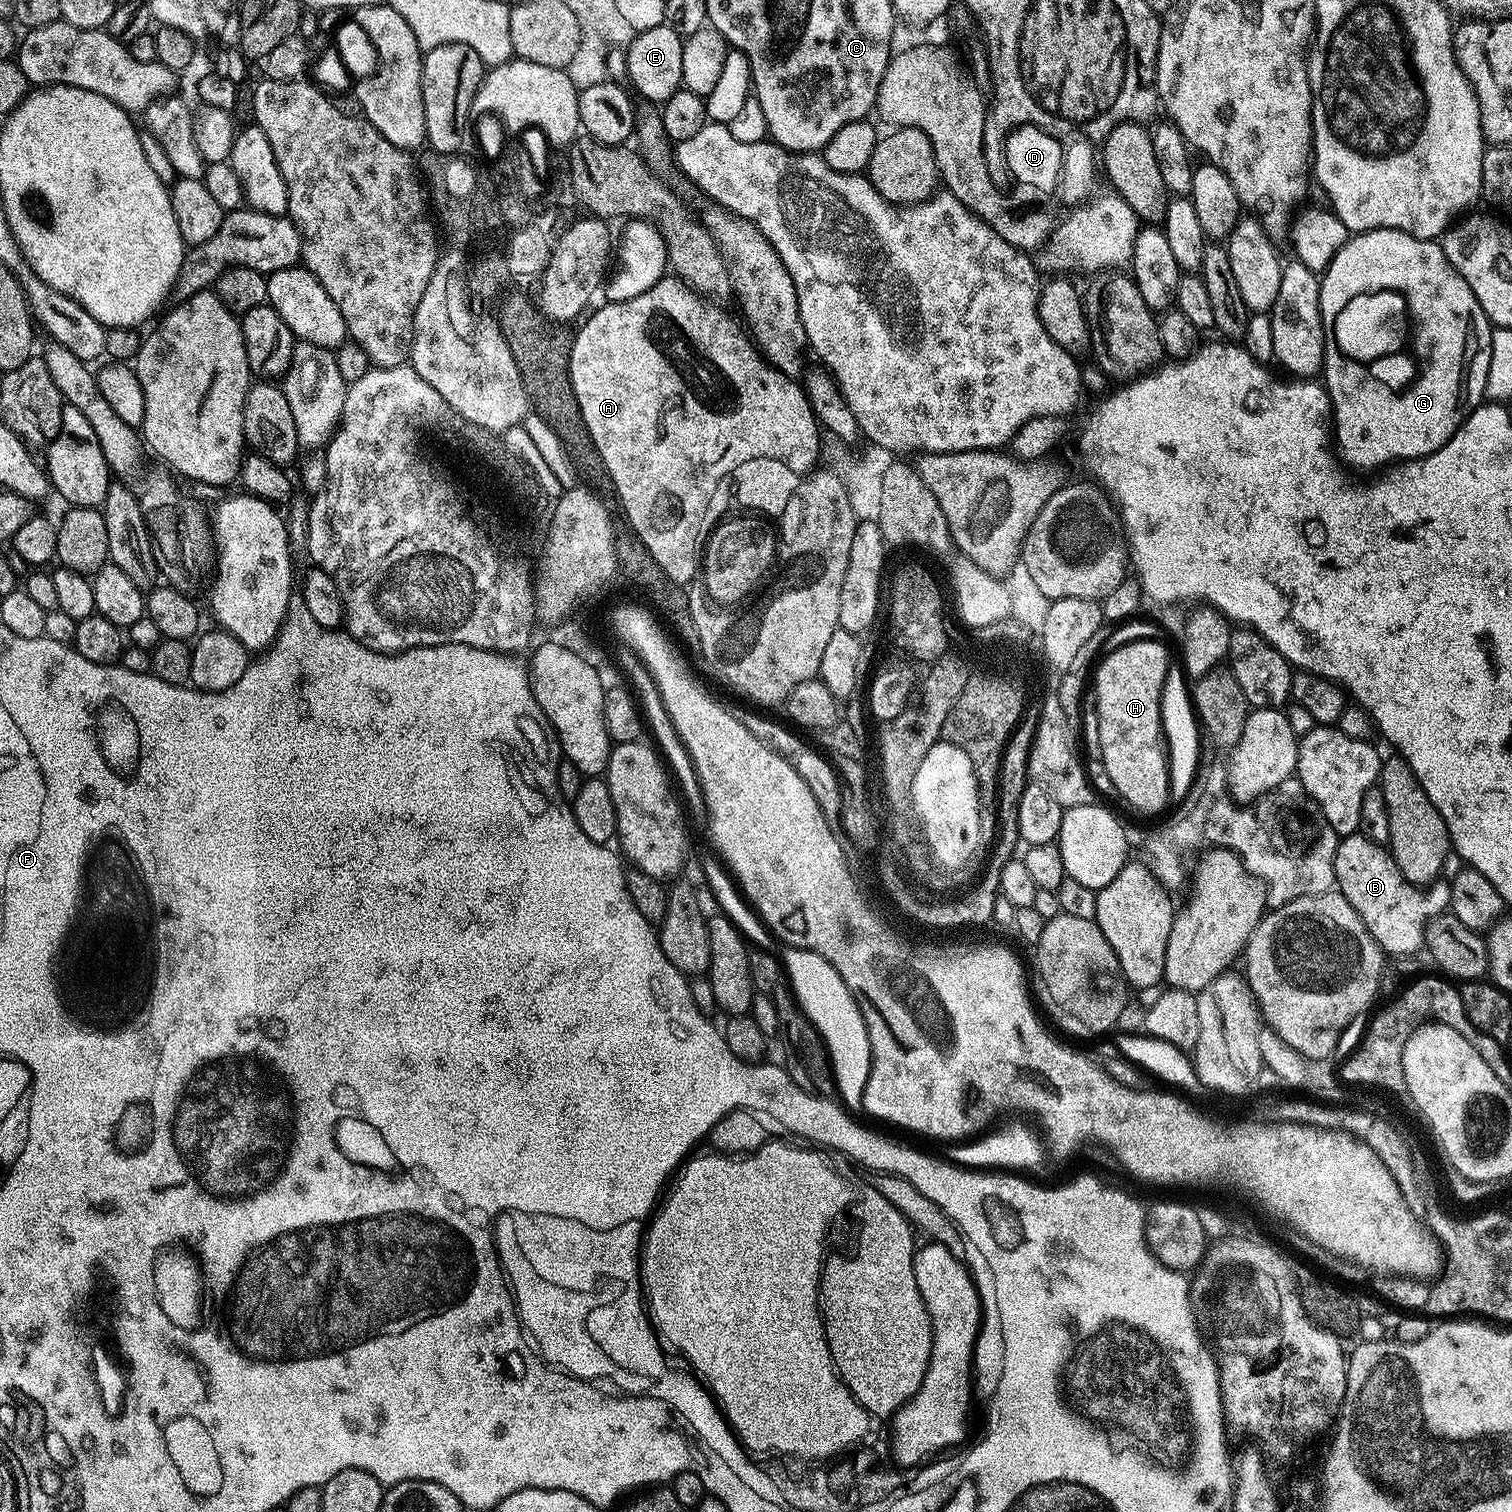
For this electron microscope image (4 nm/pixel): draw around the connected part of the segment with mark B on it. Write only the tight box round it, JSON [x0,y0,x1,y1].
[1334,834,1451,956]

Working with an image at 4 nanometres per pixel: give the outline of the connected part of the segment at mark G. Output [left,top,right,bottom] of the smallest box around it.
[1320,228,1494,469]

